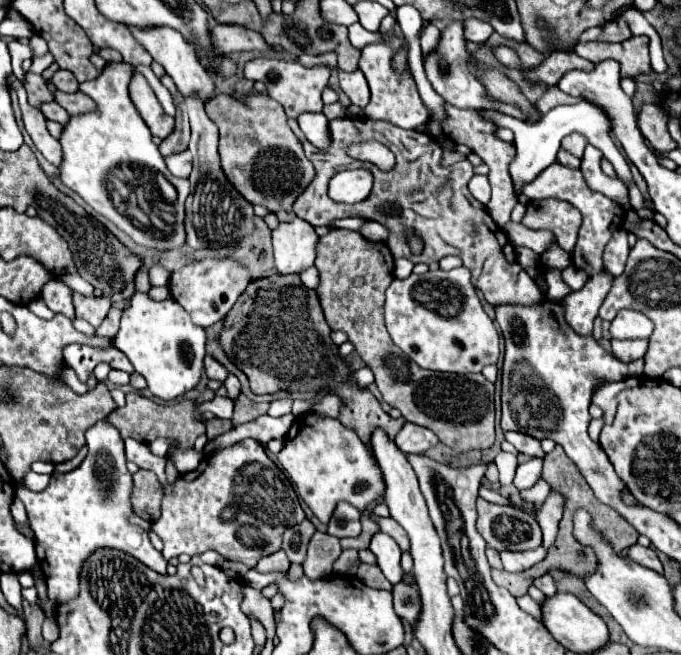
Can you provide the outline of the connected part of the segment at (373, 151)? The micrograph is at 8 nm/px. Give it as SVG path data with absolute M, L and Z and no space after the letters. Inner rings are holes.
M359 141L347 147L349 157L355 157L363 163L371 163L381 171L389 171L395 165L395 155L383 147L379 141Z

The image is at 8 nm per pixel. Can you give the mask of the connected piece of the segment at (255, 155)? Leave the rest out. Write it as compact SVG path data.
M249 93L243 101L231 97L231 95L215 95L207 105L207 115L215 125L219 127L219 157L221 157L221 169L225 171L225 177L237 187L237 191L253 205L263 205L269 211L291 211L293 201L305 191L305 187L313 181L313 165L305 157L303 147L299 139L293 135L293 131L287 125L287 115L283 107L269 99L269 95L261 93Z

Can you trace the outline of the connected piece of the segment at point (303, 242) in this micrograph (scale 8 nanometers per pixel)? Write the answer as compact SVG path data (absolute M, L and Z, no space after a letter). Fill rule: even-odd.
M299 217L289 223L279 223L279 227L273 231L273 255L277 271L281 275L289 275L311 267L315 261L317 241L319 237L315 235L315 229Z

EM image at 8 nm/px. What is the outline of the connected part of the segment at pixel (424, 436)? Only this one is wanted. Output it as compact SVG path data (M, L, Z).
M405 423L403 431L397 433L397 437L395 437L395 445L401 447L401 451L405 451L405 455L425 453L427 449L435 447L437 443L439 443L437 435L433 435L431 431L419 427L419 425L411 425L411 423Z

